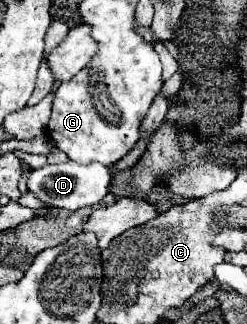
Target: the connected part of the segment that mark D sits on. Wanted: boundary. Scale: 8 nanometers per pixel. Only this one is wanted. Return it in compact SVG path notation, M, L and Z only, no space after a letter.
M67 161L67 163L59 163L59 165L47 163L41 169L33 169L29 173L29 179L27 179L27 189L47 207L75 211L75 209L81 209L81 207L97 205L105 197L109 183L111 183L109 167L105 167L101 163L79 165L75 161Z

